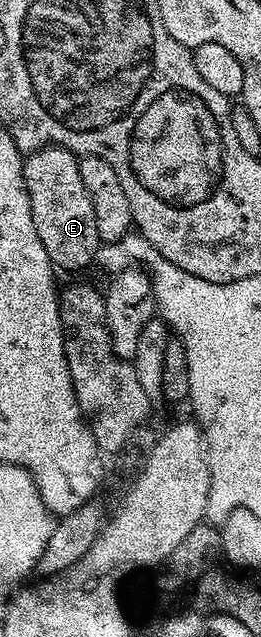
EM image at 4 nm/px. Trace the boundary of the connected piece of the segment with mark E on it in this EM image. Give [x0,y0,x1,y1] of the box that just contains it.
[22,147,100,271]

